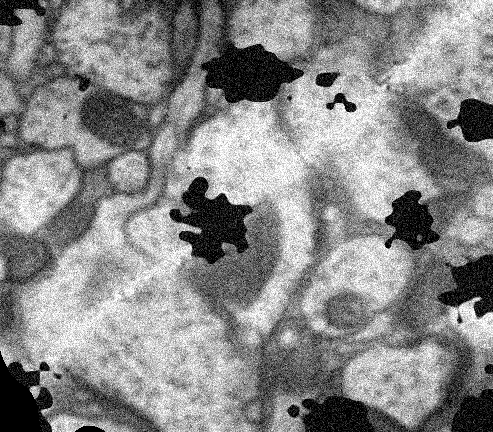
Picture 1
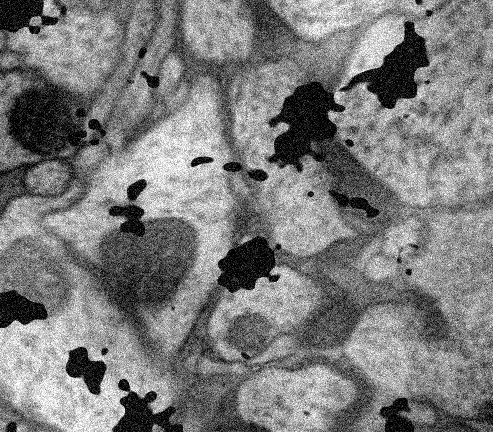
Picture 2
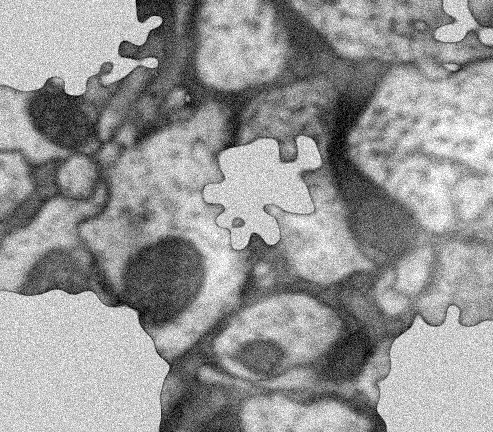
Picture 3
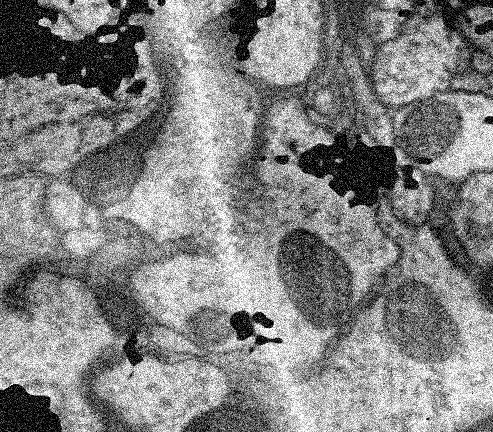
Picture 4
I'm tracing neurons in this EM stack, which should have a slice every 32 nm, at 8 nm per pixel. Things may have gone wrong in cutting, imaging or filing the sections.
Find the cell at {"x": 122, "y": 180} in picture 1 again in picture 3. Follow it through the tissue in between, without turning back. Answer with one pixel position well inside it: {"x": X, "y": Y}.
{"x": 76, "y": 180}

